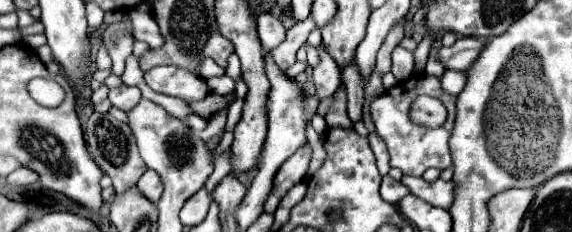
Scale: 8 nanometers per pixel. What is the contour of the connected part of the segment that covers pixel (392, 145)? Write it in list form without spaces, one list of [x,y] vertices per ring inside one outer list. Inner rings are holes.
[[[418,75],[406,83],[398,83],[396,85],[398,91],[392,87],[388,89],[384,95],[380,95],[376,101],[372,101],[370,105],[370,113],[372,113],[372,121],[376,125],[376,131],[384,137],[388,151],[390,151],[390,165],[402,169],[404,175],[414,175],[414,177],[422,177],[422,173],[430,167],[436,167],[440,171],[448,169],[452,165],[450,159],[450,149],[448,149],[448,139],[452,135],[452,127],[454,127],[454,117],[456,117],[456,97],[448,95],[442,85],[440,79],[430,77],[430,75]],[[418,95],[432,95],[438,97],[446,109],[448,109],[448,119],[446,125],[440,129],[426,129],[426,127],[418,127],[412,121],[408,121],[408,109],[412,105],[412,101]]]

